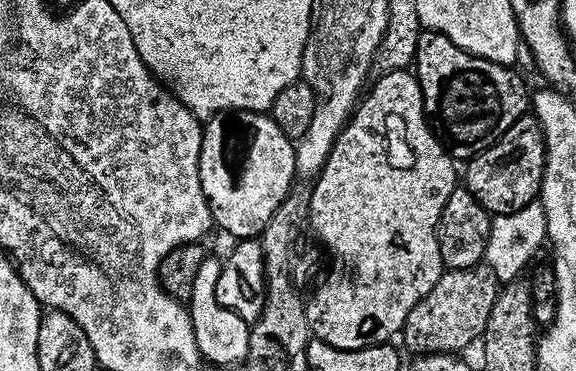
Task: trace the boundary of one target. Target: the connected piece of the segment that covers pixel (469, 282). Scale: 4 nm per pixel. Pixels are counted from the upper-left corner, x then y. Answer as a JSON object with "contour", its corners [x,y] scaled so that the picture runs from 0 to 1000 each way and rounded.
{"contour":[[[837,706],[821,722],[783,722],[767,730],[762,760],[717,827],[703,857],[700,908],[717,954],[769,949],[793,954],[821,914],[826,919],[845,879],[852,825],[866,784],[863,741]]]}

